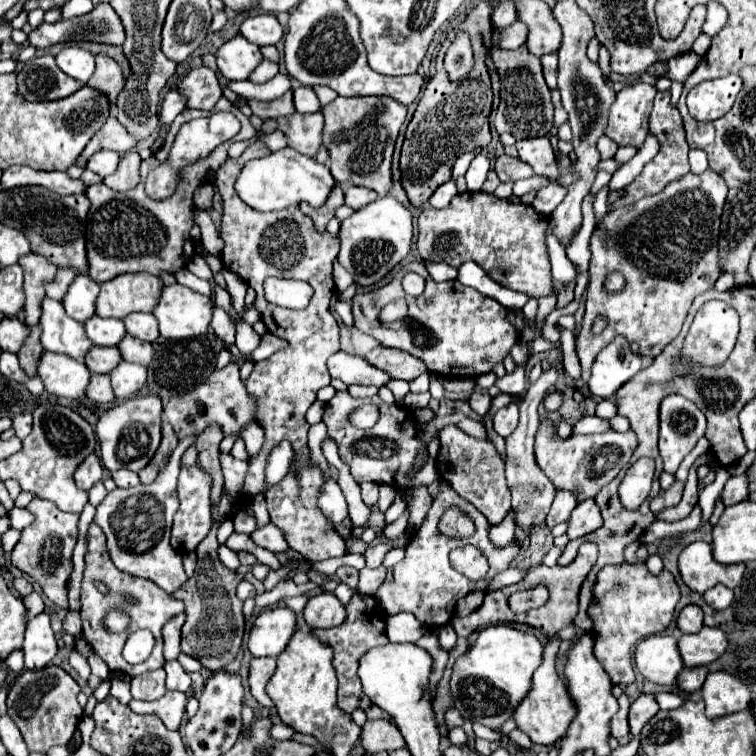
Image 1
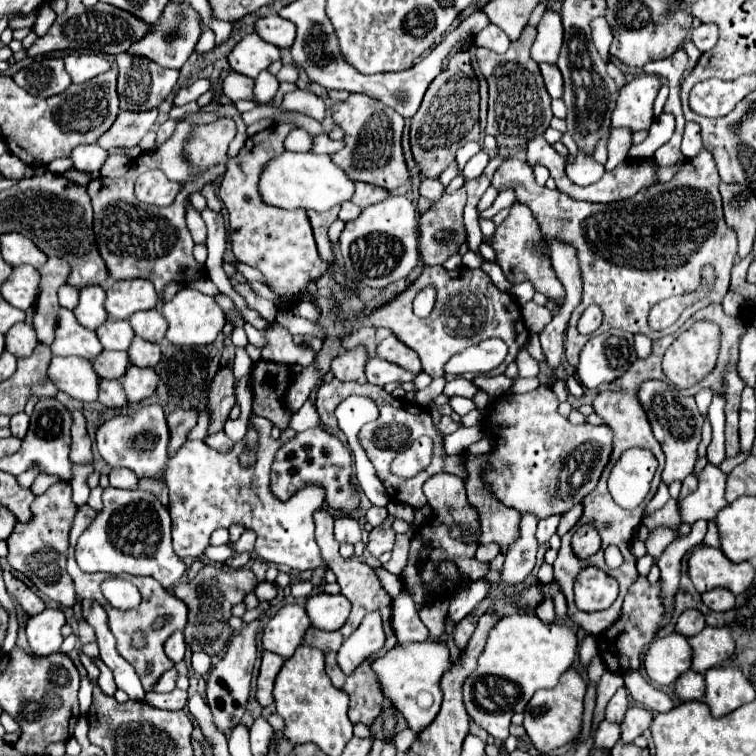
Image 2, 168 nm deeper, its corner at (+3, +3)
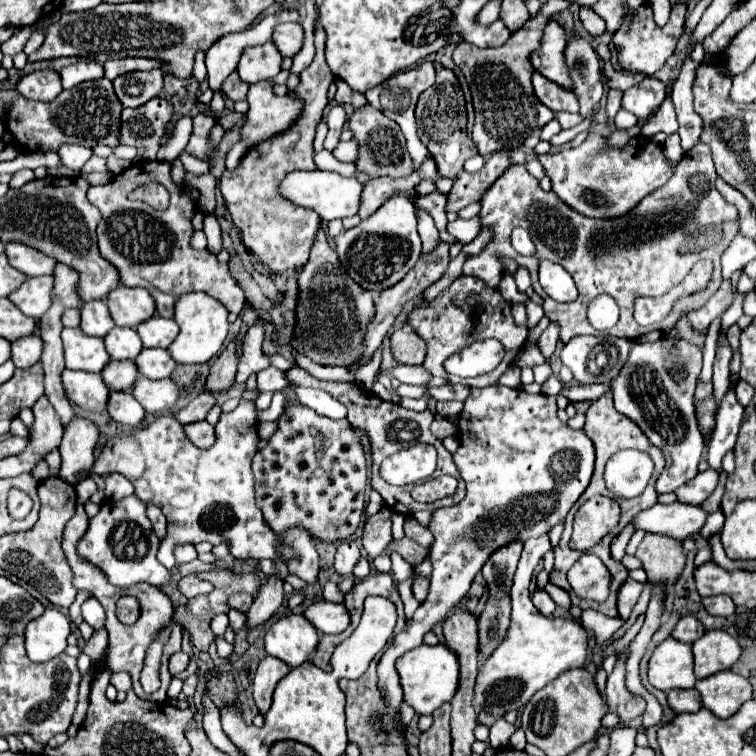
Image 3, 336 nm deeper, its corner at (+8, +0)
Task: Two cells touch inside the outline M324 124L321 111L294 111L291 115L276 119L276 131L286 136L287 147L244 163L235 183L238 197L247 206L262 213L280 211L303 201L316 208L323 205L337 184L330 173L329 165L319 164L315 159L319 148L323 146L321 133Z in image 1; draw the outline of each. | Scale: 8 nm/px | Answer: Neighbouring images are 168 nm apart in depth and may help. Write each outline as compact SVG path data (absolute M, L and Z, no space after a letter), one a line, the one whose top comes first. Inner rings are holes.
M321 111L282 116L276 119L276 131L282 132L290 147L304 156L313 157L323 146L321 133L325 119Z
M284 147L278 151L271 151L268 156L244 163L240 175L237 176L235 189L238 197L247 206L264 213L280 211L283 208L299 205L303 201L319 208L336 184L329 165L319 164L313 157L304 156L290 147Z

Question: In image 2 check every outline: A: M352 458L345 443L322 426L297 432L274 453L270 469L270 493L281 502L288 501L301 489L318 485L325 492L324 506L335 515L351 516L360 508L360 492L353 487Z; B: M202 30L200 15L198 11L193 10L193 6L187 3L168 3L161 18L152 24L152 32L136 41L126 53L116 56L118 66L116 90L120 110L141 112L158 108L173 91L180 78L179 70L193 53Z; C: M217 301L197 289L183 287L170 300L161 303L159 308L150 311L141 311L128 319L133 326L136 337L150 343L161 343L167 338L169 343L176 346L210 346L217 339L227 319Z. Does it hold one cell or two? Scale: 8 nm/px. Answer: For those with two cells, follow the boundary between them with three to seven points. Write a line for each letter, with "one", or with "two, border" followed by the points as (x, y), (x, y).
A: one
B: two, border (126, 53), (143, 56), (160, 66), (178, 70)
C: two, border (159, 308), (168, 325), (165, 333), (166, 337)

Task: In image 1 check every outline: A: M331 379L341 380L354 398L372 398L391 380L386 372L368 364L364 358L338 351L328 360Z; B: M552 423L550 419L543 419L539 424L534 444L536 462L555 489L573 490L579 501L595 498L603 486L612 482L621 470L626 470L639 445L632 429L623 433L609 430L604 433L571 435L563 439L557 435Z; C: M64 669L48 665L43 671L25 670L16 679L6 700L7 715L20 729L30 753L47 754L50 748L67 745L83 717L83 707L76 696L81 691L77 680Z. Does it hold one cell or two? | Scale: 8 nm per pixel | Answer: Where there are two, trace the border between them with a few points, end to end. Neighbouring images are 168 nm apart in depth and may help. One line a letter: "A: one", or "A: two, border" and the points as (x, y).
A: two, border (348, 386), (351, 384), (370, 384), (378, 389)
B: one
C: one

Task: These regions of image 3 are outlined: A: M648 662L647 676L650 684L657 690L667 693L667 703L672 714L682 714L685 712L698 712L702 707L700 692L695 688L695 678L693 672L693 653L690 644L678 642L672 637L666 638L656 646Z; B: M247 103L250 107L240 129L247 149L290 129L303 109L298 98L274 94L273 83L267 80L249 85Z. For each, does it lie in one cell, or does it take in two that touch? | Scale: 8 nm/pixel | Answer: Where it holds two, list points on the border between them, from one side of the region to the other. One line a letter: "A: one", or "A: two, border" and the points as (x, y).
A: two, border (694, 687), (673, 688), (667, 693)
B: one

